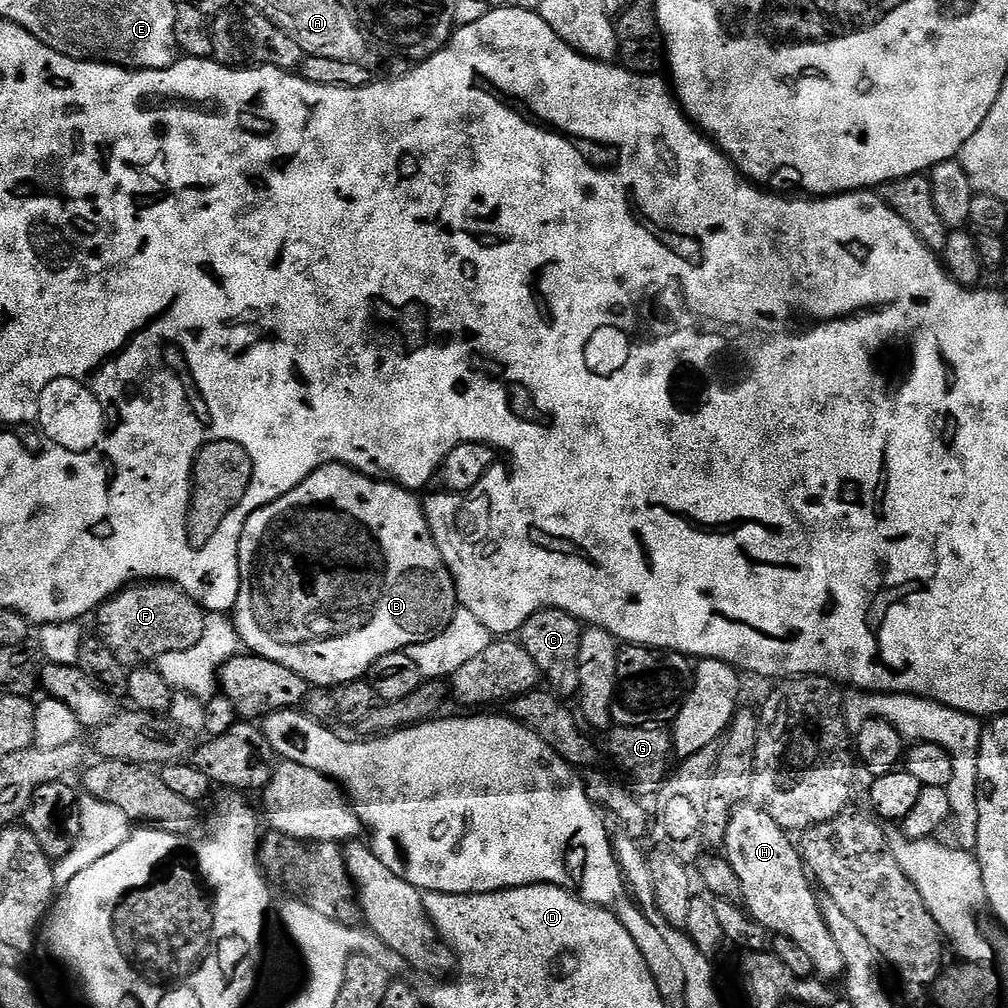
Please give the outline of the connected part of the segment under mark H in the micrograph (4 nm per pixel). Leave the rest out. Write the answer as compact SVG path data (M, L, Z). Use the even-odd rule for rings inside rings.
M747 802L732 810L722 852L728 857L730 866L734 866L734 874L738 874L743 907L761 929L794 941L802 950L802 954L810 958L817 977L840 976L846 968L846 962L842 954L838 954L838 946L834 946L834 938L830 938L826 922L822 918L820 896L814 887L813 877L808 871L808 865L804 863L801 849L797 845L795 848L792 840L793 837L785 832L782 826L778 826L778 822L774 822L774 818L766 814L766 810L759 808L755 802Z

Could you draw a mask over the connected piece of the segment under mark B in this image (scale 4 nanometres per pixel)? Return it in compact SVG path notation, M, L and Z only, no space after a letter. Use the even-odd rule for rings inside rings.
M324 464L298 486L294 486L294 490L250 514L240 539L240 593L234 609L234 623L241 645L253 656L270 658L270 662L278 662L278 666L294 670L294 674L298 674L310 686L335 689L367 677L372 664L382 658L382 654L411 650L416 643L425 643L444 631L458 609L456 580L434 542L434 534L424 517L421 497L416 496L419 495L415 491L375 476L365 476L346 464Z

